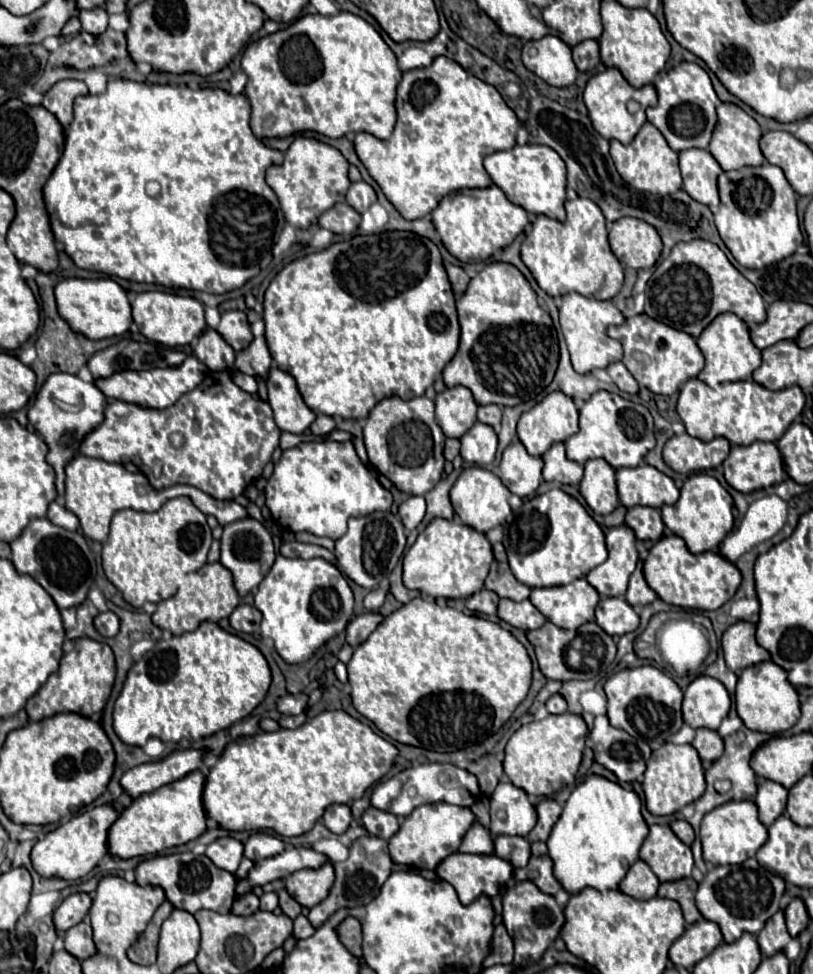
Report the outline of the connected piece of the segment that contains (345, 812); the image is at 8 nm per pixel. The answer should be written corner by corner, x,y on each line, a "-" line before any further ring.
330,805
326,811
324,811
324,825
336,833
336,835
342,835
348,827
350,827
350,821
352,821
352,813
350,813
350,807
348,805

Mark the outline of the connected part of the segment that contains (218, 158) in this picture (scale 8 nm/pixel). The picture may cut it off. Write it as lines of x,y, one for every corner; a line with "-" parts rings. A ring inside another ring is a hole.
118,79
118,81
108,81
108,89
102,95
78,97
74,101
74,121
66,133
64,153
52,177
44,185
44,201
46,201
46,211
48,211
54,239
64,245
64,251
80,269
106,273
112,277
138,281
138,283
156,283
156,285
170,287
170,289
206,291
206,293
216,293
216,295
242,287
248,279
256,277
270,263
274,235
278,235
278,229
282,229
282,225
286,223
274,191
264,181
266,169
270,165
282,165
284,155
260,143
252,135
248,123
250,123
250,103
246,101
246,97
228,95
222,89
200,89
198,93
192,93
188,89
182,91
180,87
174,87
174,85
152,85
152,83
136,83
136,81
-
148,181
160,183
162,189
158,197
148,197
144,189

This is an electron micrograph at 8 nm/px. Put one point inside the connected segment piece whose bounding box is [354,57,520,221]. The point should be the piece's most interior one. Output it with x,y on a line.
439,148

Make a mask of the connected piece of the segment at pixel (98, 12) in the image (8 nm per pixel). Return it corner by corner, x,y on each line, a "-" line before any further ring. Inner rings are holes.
102,7
80,9
80,23
82,23
82,29
92,35
104,33
108,27
108,13

